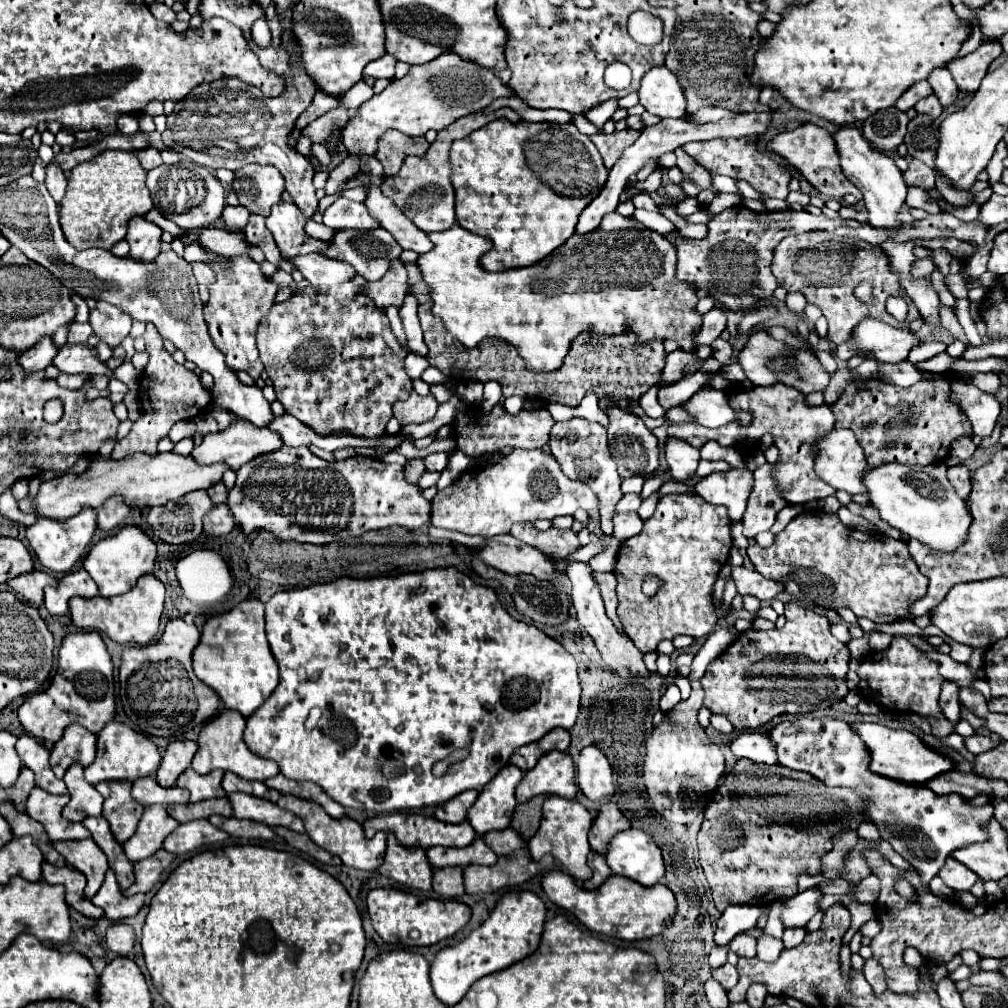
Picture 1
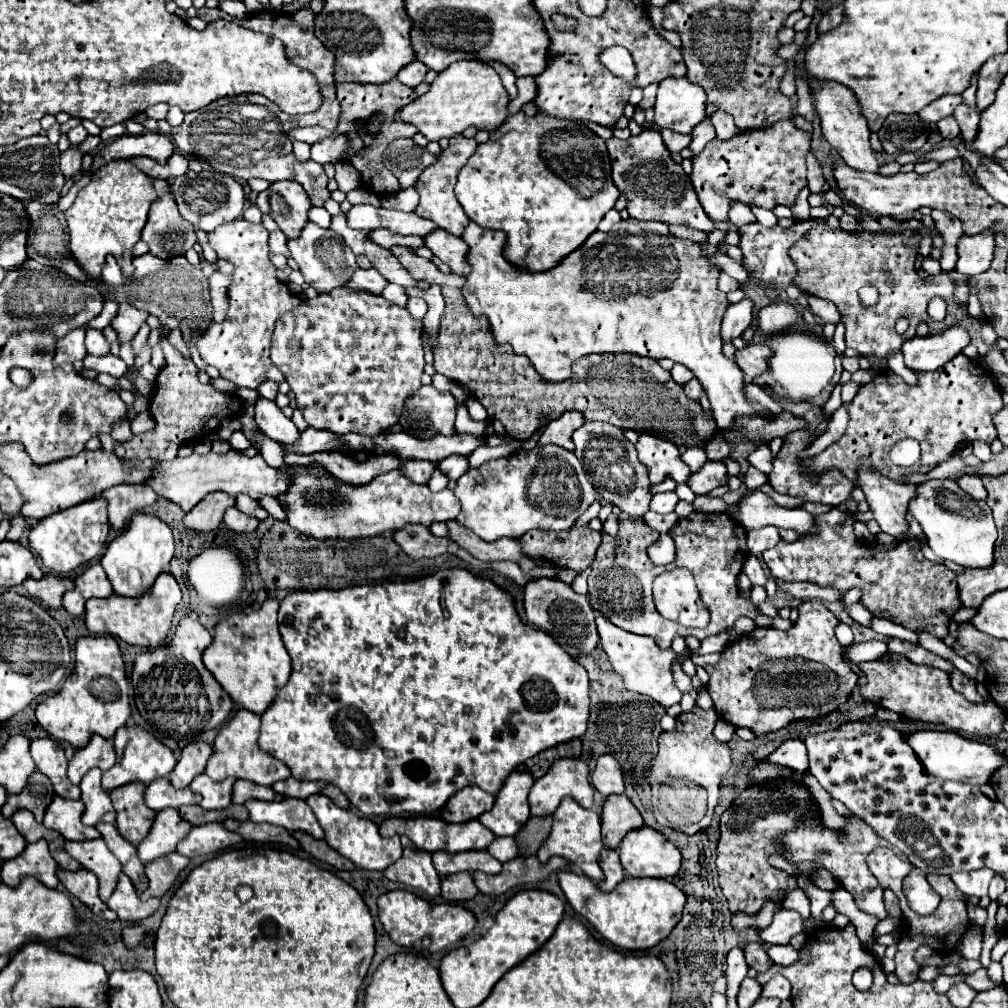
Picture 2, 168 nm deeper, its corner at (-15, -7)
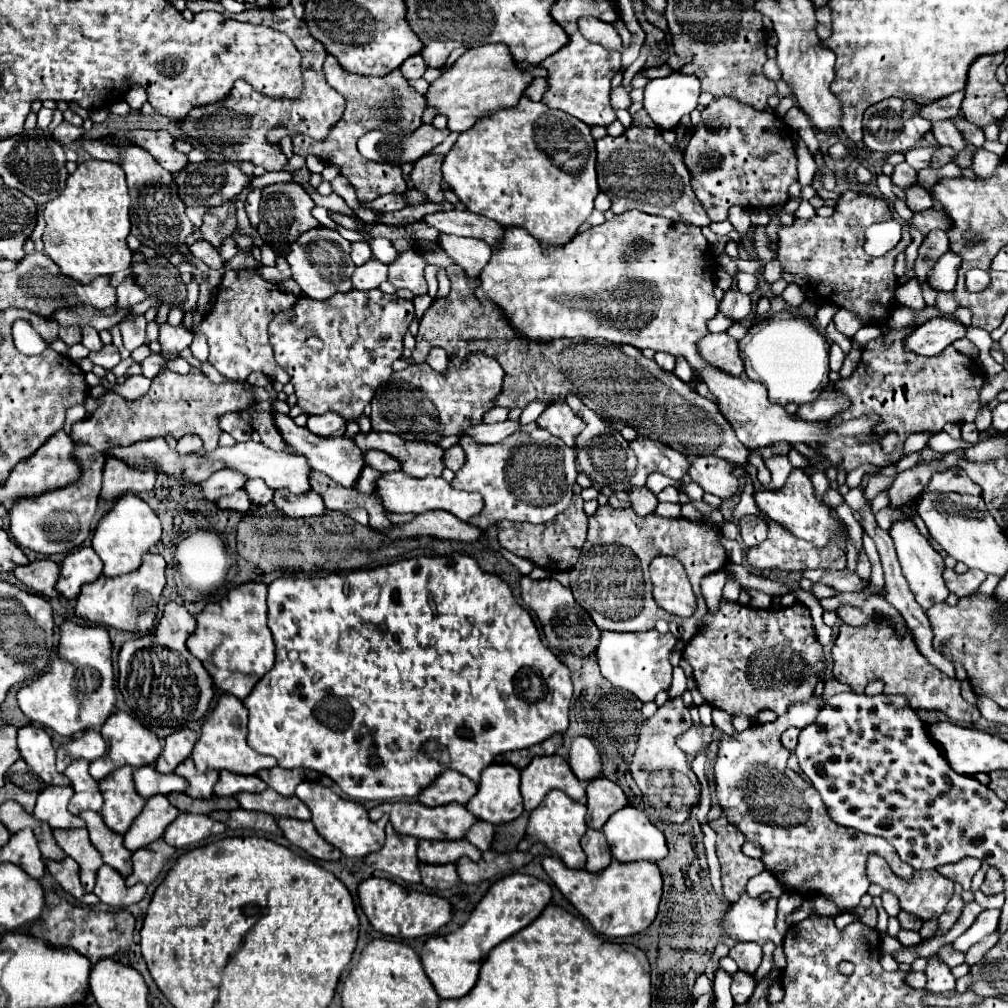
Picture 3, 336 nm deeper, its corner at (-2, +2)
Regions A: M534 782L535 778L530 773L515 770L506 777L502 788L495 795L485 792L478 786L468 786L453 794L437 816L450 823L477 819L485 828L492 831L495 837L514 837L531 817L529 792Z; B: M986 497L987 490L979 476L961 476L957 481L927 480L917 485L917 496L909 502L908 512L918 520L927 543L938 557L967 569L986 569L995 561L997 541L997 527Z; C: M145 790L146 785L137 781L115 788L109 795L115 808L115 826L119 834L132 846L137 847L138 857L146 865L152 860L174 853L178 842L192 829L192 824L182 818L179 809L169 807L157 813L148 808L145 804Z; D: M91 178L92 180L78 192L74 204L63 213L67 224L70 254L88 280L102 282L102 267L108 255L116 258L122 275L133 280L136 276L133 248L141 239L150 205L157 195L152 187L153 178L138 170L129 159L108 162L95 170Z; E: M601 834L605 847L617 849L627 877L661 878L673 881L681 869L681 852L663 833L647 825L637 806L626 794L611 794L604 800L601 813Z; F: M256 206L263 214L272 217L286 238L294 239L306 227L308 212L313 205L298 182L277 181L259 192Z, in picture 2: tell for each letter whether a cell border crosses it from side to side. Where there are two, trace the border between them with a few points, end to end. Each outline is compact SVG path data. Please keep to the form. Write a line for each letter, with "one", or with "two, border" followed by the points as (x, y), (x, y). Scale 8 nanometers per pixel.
A: two, border (495, 795), (491, 807), (484, 811), (477, 819)
B: two, border (957, 481), (956, 483), (965, 493), (968, 493), (975, 499), (985, 501)
C: two, border (157, 813), (147, 835), (137, 846)
D: one
E: two, border (645, 825), (633, 829), (618, 844), (618, 849)
F: one

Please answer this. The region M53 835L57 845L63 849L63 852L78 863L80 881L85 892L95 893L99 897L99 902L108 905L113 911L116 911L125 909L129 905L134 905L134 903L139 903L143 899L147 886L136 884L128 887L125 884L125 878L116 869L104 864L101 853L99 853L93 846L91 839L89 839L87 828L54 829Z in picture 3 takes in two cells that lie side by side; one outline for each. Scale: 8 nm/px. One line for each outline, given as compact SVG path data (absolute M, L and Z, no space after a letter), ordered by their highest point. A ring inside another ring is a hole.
M87 828L54 829L53 835L63 852L78 863L85 892L94 891L97 870L104 865L104 861L89 839Z
M104 864L97 870L96 884L92 892L99 897L99 902L116 911L139 903L146 891L147 886L144 884L128 887L125 884L125 878L116 869Z

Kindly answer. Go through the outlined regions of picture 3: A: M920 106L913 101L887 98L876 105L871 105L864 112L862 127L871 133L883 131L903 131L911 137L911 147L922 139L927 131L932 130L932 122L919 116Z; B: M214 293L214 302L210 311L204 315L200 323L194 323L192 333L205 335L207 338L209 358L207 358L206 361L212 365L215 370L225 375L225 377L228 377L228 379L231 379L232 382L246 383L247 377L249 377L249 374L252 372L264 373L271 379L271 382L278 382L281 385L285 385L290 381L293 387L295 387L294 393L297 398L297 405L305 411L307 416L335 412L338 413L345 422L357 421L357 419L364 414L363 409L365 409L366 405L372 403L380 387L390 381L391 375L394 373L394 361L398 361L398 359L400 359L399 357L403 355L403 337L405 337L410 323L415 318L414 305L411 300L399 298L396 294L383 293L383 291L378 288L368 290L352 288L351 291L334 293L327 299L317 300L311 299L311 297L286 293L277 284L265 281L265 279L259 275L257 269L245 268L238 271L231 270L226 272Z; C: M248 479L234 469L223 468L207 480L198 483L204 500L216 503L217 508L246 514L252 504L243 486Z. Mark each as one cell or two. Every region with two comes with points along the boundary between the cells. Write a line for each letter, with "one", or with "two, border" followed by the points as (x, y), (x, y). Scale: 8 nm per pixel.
A: one
B: two, border (298, 296), (289, 308), (282, 311), (267, 326), (268, 341), (274, 360), (290, 380)
C: two, border (241, 488), (221, 496), (215, 502)

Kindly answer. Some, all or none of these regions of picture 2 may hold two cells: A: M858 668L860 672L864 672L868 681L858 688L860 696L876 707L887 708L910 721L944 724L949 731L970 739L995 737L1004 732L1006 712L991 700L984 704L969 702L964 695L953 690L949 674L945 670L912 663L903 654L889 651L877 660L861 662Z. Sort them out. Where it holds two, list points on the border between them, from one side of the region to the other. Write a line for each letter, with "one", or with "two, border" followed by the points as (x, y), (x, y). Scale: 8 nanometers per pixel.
A: one

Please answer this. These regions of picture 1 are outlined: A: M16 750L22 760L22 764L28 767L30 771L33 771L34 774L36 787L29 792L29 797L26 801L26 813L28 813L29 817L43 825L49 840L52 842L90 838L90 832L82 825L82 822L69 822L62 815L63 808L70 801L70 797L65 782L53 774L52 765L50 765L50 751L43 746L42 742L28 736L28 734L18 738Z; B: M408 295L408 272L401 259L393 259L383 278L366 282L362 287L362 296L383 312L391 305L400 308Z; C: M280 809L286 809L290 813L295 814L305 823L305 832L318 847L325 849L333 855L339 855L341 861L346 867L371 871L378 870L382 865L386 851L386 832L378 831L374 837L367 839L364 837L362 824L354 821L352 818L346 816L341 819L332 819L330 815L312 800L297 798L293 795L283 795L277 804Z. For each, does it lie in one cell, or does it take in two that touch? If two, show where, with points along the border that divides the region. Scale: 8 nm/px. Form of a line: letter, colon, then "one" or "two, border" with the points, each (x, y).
A: two, border (36, 787), (38, 786), (46, 792), (67, 794)
B: one
C: one

